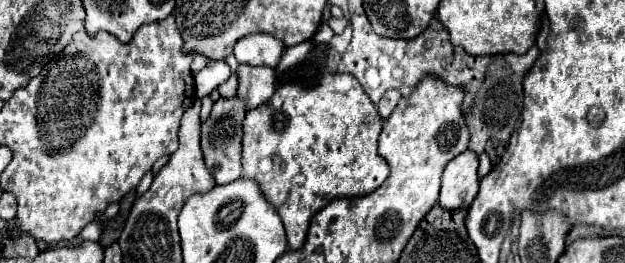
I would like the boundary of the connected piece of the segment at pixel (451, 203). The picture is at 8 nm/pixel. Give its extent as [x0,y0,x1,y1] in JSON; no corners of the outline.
[440,151,478,209]

